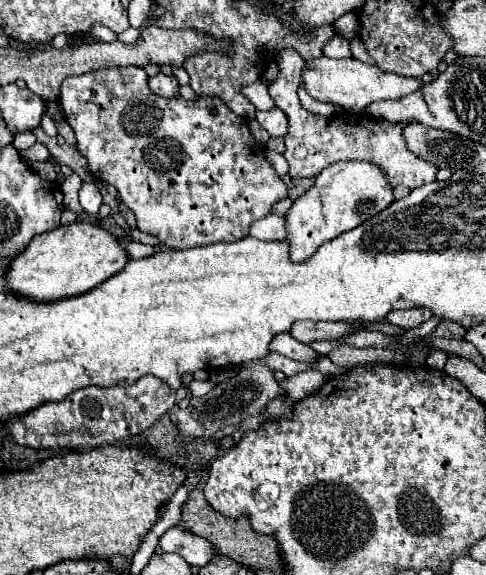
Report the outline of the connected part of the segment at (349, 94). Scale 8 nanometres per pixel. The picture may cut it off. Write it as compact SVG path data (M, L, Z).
M326 56L310 60L306 64L306 68L302 70L302 82L312 98L316 98L320 102L338 104L346 110L362 110L368 104L378 102L378 100L398 100L424 86L424 82L420 78L406 78L406 76L398 76L392 72L384 72L378 66L360 62L356 58L332 60Z

